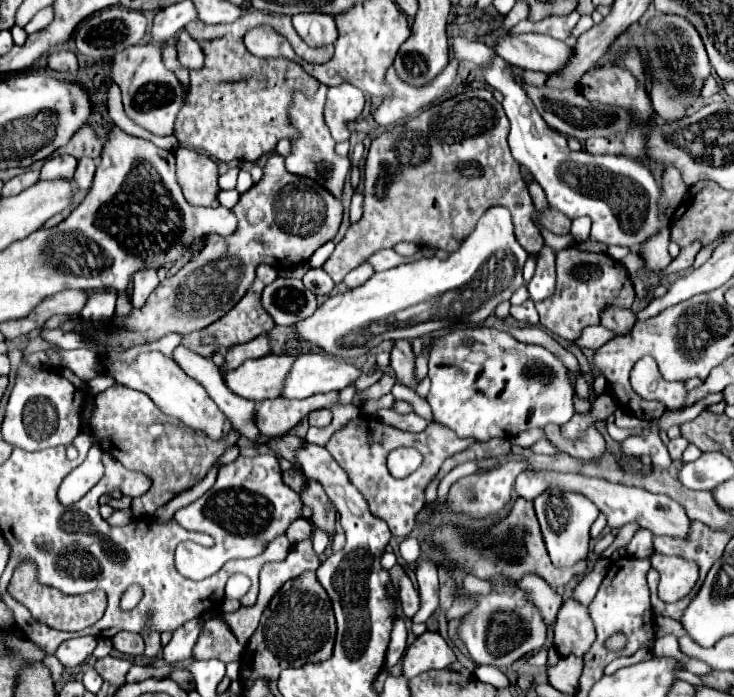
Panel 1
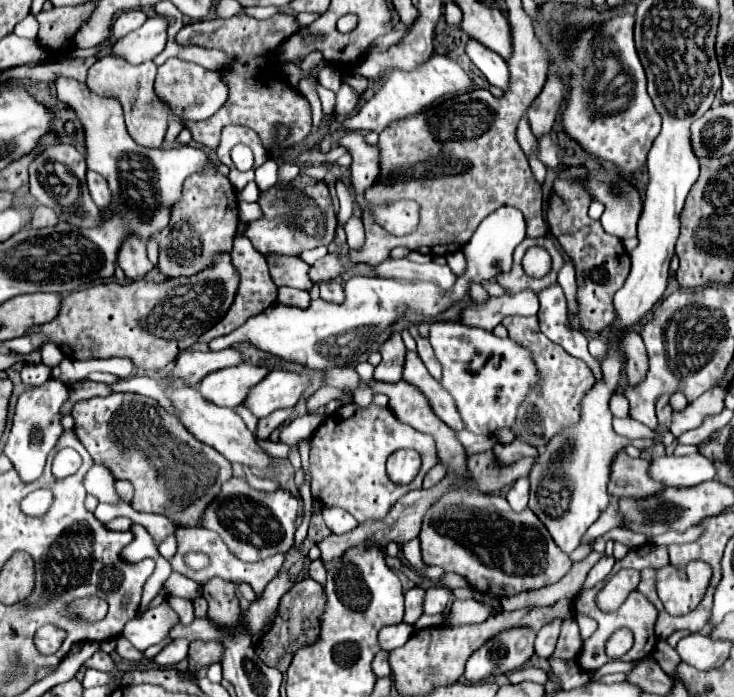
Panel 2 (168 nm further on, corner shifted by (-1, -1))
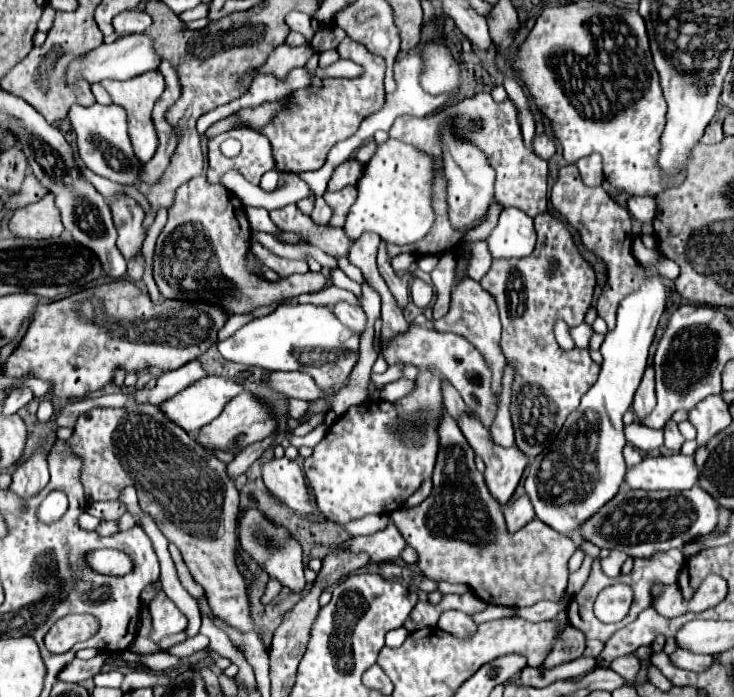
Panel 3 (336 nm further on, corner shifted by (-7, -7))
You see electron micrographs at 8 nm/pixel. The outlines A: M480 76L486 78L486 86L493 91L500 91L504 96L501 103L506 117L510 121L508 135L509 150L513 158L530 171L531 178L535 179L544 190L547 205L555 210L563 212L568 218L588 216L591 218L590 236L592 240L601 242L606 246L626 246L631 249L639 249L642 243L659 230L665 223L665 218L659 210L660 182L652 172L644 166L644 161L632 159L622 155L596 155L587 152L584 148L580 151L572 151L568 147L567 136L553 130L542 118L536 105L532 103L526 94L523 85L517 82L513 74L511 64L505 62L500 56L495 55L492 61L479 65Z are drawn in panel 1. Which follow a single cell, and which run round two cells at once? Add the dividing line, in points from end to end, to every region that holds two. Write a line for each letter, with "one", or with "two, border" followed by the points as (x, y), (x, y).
A: one

